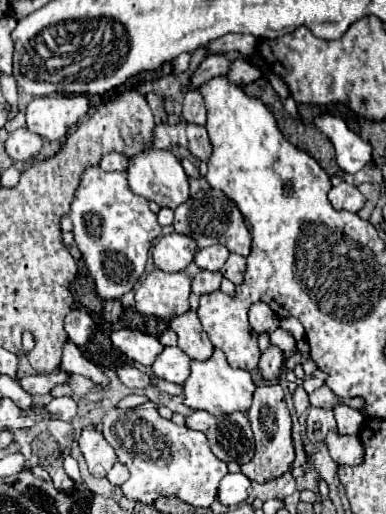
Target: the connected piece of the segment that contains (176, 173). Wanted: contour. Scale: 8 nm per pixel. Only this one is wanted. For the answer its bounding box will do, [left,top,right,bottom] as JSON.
[129,149,189,209]

